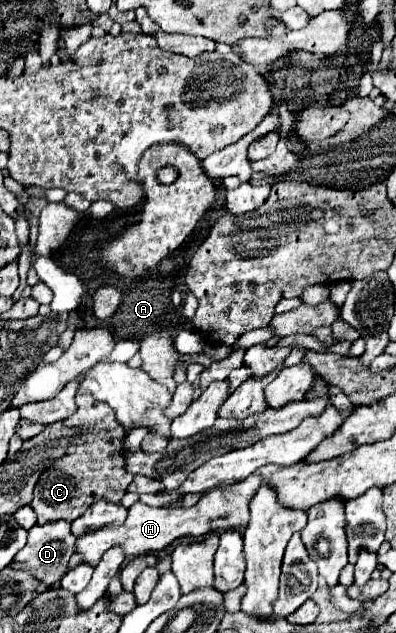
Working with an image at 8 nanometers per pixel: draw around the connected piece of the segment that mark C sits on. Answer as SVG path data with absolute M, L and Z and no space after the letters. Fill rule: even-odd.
M78 394L76 402L78 410L64 420L64 426L80 426L82 432L78 434L78 442L70 444L66 456L42 472L42 478L34 488L34 500L30 506L38 516L38 524L50 524L56 520L74 522L84 514L86 506L96 500L120 502L134 478L124 470L122 456L118 454L118 442L124 436L124 428L116 422L114 410L104 402L90 398L90 394Z

